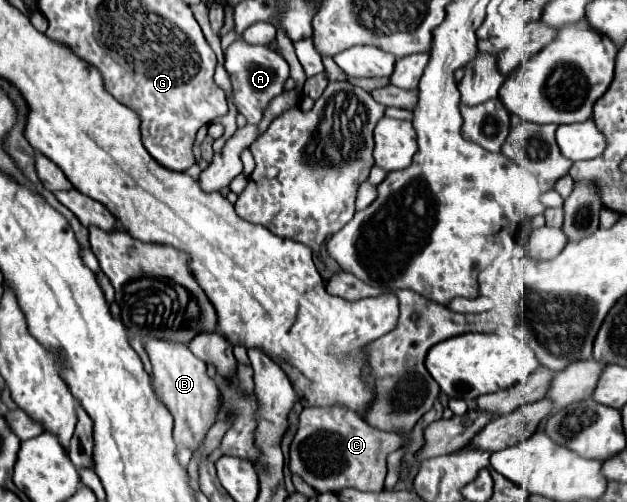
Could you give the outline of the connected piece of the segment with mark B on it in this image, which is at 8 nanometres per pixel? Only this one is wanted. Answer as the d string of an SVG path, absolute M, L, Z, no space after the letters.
M150 339L146 341L146 351L154 369L152 385L156 389L156 395L174 417L174 441L176 445L188 447L192 453L196 453L202 447L208 429L218 417L218 403L222 403L218 385L206 375L206 363L202 359L196 359L188 345Z

